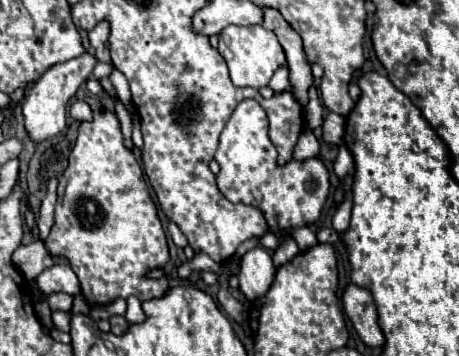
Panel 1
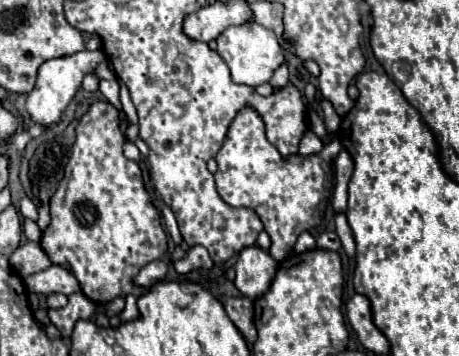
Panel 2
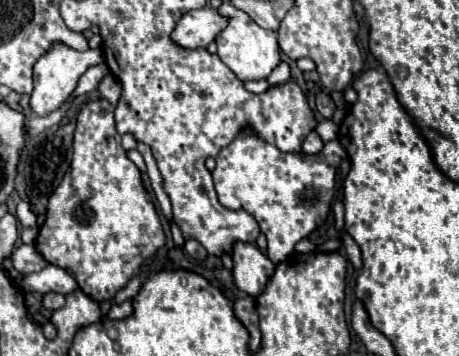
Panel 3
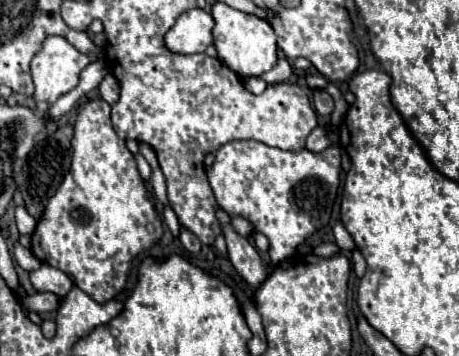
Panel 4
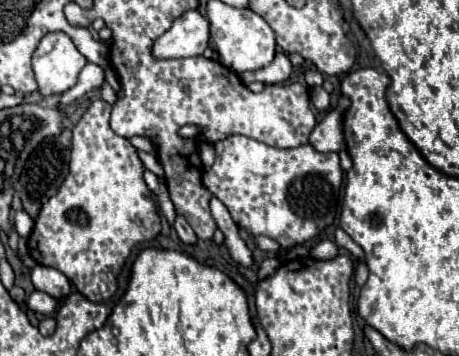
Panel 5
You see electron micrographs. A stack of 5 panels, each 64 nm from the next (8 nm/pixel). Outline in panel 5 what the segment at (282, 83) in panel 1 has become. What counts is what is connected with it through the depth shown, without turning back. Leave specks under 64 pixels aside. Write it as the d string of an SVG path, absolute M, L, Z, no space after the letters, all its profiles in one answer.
M278 48L276 58L268 68L262 68L260 72L244 72L240 78L244 84L250 84L254 80L264 84L278 84L278 82L286 82L290 78L290 72L292 72L292 64L288 56Z

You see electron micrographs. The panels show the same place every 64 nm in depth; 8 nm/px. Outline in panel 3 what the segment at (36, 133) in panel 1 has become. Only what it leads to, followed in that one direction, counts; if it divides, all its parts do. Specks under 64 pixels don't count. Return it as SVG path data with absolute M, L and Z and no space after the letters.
M56 44L56 48L52 48L52 52L48 52L48 56L42 56L36 66L34 66L34 92L30 96L30 108L34 114L38 116L48 116L50 112L58 110L76 90L80 76L96 64L104 64L104 56L102 50L72 50L72 48L64 48L62 44Z

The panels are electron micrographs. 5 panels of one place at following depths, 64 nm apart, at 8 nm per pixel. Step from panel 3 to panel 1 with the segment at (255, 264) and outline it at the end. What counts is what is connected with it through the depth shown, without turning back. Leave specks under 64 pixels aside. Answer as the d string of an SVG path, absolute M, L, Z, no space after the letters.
M256 246L252 250L248 250L242 256L242 264L240 264L240 290L244 292L246 300L254 300L258 296L264 296L274 280L276 268L272 264L272 256L266 248Z

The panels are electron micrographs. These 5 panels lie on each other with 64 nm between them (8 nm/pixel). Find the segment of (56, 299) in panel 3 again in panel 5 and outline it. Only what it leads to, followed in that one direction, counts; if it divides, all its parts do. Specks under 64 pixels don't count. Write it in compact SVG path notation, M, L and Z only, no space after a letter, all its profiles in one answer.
M34 290L27 299L27 307L38 314L52 314L58 306L58 300L46 292Z

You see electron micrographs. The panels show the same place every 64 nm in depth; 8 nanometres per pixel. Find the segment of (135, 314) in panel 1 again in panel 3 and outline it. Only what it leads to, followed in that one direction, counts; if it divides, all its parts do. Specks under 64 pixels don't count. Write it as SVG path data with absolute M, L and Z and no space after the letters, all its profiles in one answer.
M126 300L122 304L112 304L112 310L108 312L108 318L112 320L122 320L132 314L132 300Z

